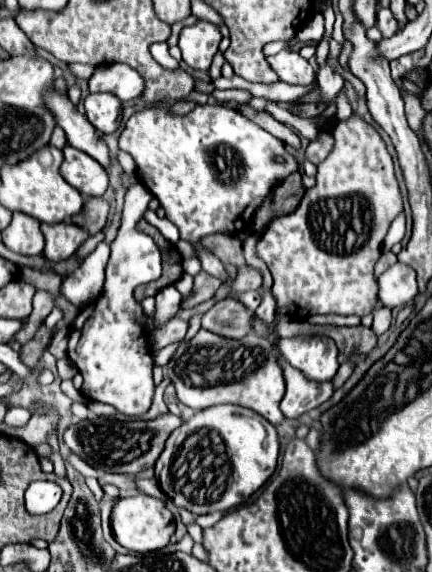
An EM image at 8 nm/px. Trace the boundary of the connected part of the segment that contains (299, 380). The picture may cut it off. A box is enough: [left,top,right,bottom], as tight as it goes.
[281,364,333,418]

